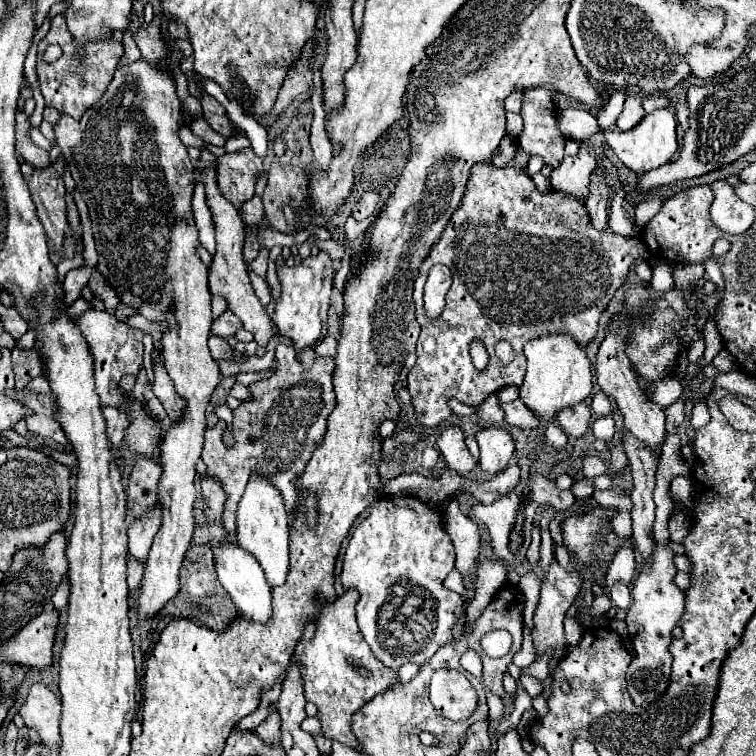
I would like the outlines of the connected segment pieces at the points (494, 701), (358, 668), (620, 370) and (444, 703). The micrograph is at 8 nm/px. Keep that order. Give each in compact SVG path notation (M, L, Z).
M485 689L487 698L488 710L488 721L500 721L504 714L504 705L502 699L494 695L490 690Z
M347 589L333 603L321 607L317 615L317 629L309 641L299 641L293 653L293 663L303 667L305 699L317 705L317 717L323 725L323 735L335 739L347 747L357 745L357 737L351 729L351 717L377 693L397 683L397 673L385 667L363 641L357 621L355 605L359 601L357 589Z
M615 319L609 335L603 339L597 353L595 371L597 371L597 385L607 397L615 399L619 411L623 413L627 431L631 431L647 447L657 447L665 437L665 411L653 401L647 401L635 381L635 373L625 355L625 321L623 319Z
M439 669L431 677L431 703L451 721L463 721L477 707L477 693L467 677L455 669Z

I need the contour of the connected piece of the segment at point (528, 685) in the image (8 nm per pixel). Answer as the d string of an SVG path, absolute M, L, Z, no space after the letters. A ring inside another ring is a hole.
M523 675L521 685L525 687L525 691L527 691L531 697L541 695L541 691L543 691L543 683L541 683L541 681L537 681L535 677L529 677L529 675Z

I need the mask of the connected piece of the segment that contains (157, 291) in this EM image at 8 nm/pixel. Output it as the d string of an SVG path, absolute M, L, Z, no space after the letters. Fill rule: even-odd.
M137 59L129 65L123 65L115 71L111 83L107 85L107 91L105 95L79 119L71 119L71 117L61 117L59 123L53 127L55 129L55 137L57 137L57 145L61 147L63 151L63 157L73 173L73 179L75 179L75 185L77 189L81 191L87 207L89 207L89 217L91 217L91 225L93 225L93 237L95 237L95 245L97 245L97 253L99 253L99 273L105 275L111 285L121 291L121 303L127 303L127 305L133 305L133 307L139 307L141 315L147 317L149 321L167 321L169 323L169 331L163 335L161 343L163 343L163 363L165 363L165 369L169 373L169 377L173 379L175 383L175 389L181 397L185 397L187 401L187 409L185 409L185 415L179 423L171 425L171 429L163 435L163 441L161 441L161 461L163 461L163 475L161 475L161 481L159 481L159 501L163 503L163 523L161 523L161 529L157 531L155 539L153 539L153 545L149 549L149 557L145 561L145 571L143 571L143 579L141 579L141 591L139 591L139 597L137 597L137 603L135 603L135 609L137 609L137 621L143 623L143 621L151 621L155 619L155 615L165 607L165 603L169 599L173 599L179 591L179 569L181 569L181 561L185 557L185 551L189 549L191 545L191 537L193 537L193 531L195 531L195 521L193 521L193 503L195 503L195 461L201 457L201 449L203 449L203 433L205 433L205 407L209 405L209 397L213 393L213 389L217 387L217 383L221 381L221 373L219 373L219 367L215 363L215 359L209 355L209 349L207 349L207 337L211 335L211 323L213 323L213 317L211 317L211 293L209 293L209 287L207 287L207 267L201 263L199 255L197 255L197 227L195 227L195 221L191 219L191 195L193 195L193 187L195 187L195 167L187 155L187 149L185 145L181 143L177 131L181 127L181 103L179 103L179 97L175 93L175 77L171 73L171 69L157 69L155 65L151 65L147 59ZM173 305L175 311L173 313L167 313L167 307Z

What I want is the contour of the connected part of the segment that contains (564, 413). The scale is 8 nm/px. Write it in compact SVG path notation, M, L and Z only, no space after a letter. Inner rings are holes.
M577 403L573 407L567 407L567 409L561 409L557 413L557 423L561 425L561 429L573 437L573 439L579 439L587 427L589 427L589 421L591 421L591 411L585 403Z

